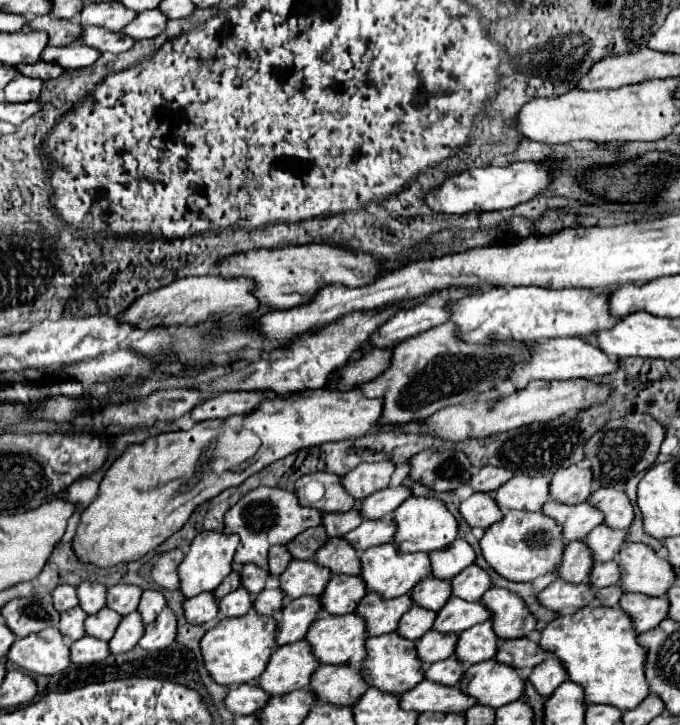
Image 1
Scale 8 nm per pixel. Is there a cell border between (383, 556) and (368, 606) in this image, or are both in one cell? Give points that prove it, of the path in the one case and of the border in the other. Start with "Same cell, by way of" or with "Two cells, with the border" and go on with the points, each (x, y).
Two cells, with the border (366, 594), (377, 594), (378, 598), (381, 598), (383, 601), (388, 601), (394, 598), (401, 598), (401, 595), (409, 594)

